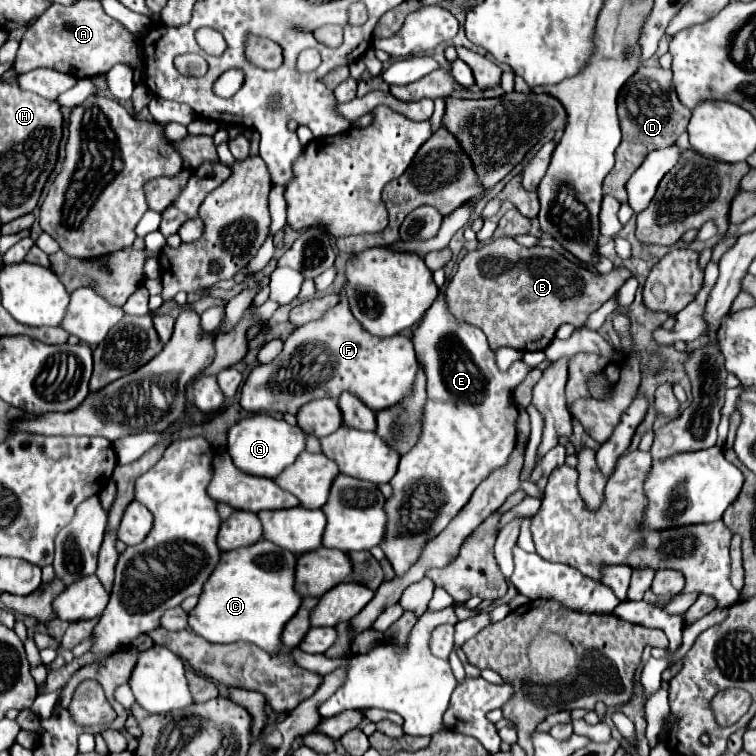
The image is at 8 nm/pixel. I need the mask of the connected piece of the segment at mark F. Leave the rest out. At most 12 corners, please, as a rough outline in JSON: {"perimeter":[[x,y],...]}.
{"perimeter":[[343,289],[242,386],[252,414],[412,396],[410,338],[370,336]]}

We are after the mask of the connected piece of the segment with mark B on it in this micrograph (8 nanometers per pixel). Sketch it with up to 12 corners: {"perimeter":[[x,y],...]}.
{"perimeter":[[502,236],[446,292],[492,350],[544,350],[622,286]]}

